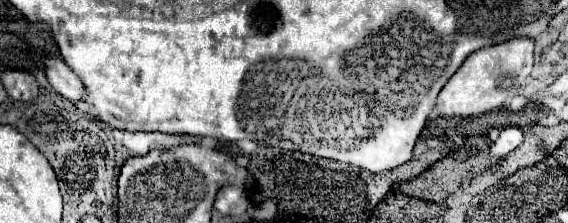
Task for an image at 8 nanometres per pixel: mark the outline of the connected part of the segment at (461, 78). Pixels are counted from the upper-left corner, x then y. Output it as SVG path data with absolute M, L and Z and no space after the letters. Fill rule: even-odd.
M521 36L473 52L469 60L465 60L465 64L461 64L461 68L443 86L437 98L439 112L443 116L479 116L503 106L503 102L515 96L517 88L531 74L533 50L535 40Z

